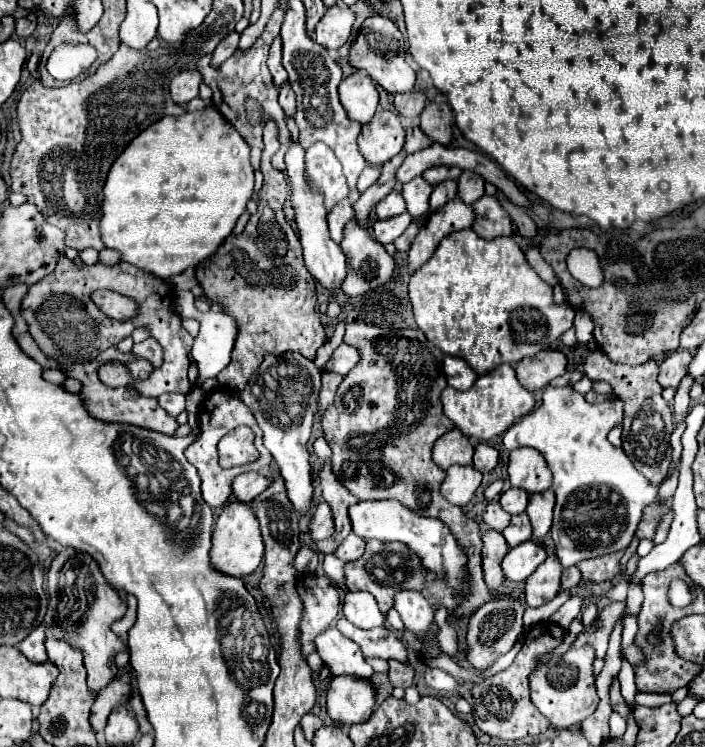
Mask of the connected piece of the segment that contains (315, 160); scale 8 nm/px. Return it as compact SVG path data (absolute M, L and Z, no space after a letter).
M314 143L306 151L306 175L310 177L310 183L314 183L314 187L324 193L328 209L332 209L340 199L348 195L342 165L334 151L330 151L330 147L324 143Z

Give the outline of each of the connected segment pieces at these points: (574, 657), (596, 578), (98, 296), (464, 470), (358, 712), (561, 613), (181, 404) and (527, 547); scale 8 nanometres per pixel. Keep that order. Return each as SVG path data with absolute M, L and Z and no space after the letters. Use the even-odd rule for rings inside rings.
M590 645L568 649L560 657L548 659L548 663L538 663L536 673L530 673L530 695L538 711L550 719L556 729L568 729L580 725L598 707L598 695L594 687L594 649Z
M622 551L618 553L608 553L596 559L586 559L576 563L576 567L582 573L584 581L594 581L594 583L602 583L602 581L610 581L614 579L622 569L620 569L620 557Z
M108 289L94 291L90 295L90 299L94 299L94 303L98 305L98 309L102 313L106 313L106 315L110 315L114 319L130 319L138 309L138 305L132 299L128 299L128 297L120 295L120 293L108 291Z
M452 465L442 483L442 495L454 505L468 505L482 483L482 473L472 465Z
M350 675L332 677L328 687L328 715L342 725L356 725L370 719L376 703L374 687L368 679Z
M574 593L550 619L552 619L556 625L560 625L560 627L566 629L566 627L580 615L582 603L584 603L584 597L580 597L578 593Z
M166 393L158 397L160 407L164 407L172 417L178 417L186 407L186 395L182 393Z
M528 539L528 541L512 547L506 553L506 557L502 561L502 571L504 571L506 579L510 579L510 581L524 581L544 561L546 561L544 547L534 543L532 539Z

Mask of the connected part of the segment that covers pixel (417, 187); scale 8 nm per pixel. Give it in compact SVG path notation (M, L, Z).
M414 177L410 183L402 185L402 197L406 201L406 211L418 219L430 211L428 197L432 193L432 185L426 183L422 177Z

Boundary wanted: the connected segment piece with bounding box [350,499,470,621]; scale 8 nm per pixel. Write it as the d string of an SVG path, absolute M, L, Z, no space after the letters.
M382 499L382 501L358 501L350 507L352 531L362 539L378 539L378 541L400 541L408 545L420 559L426 571L432 571L436 579L426 585L428 597L434 601L434 607L444 607L448 611L450 621L458 621L456 609L470 593L468 587L468 555L454 539L450 529L432 517L422 517L396 499Z

